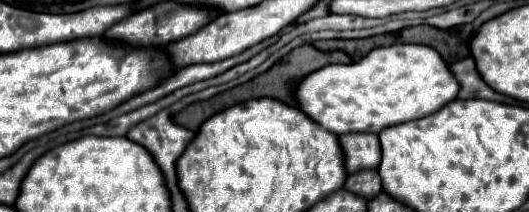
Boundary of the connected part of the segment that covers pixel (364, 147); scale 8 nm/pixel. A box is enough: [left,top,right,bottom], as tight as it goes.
[338,134,380,174]

